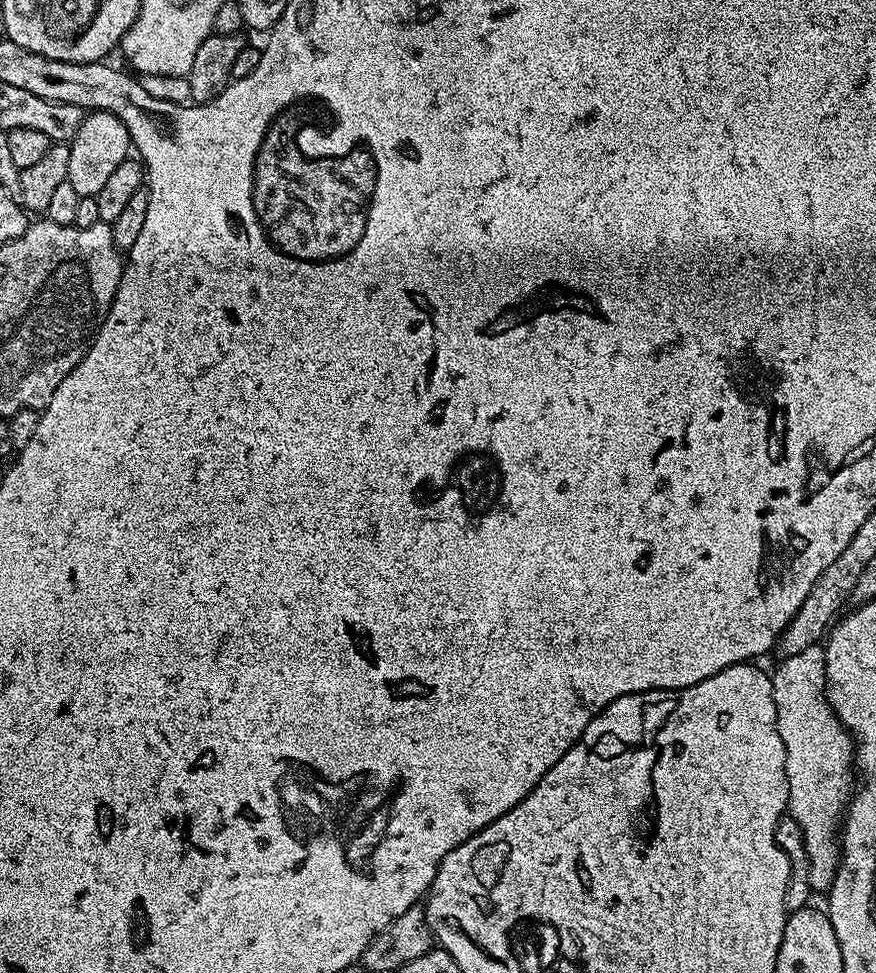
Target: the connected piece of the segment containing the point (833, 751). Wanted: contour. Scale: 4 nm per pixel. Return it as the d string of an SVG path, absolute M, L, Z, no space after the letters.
M812 644L802 654L785 656L779 661L776 672L771 673L772 693L776 707L778 734L786 750L786 778L788 779L787 815L802 826L802 840L806 842L806 854L810 858L810 886L813 893L824 894L836 877L838 863L838 829L846 805L854 791L854 740L846 731L824 694L824 650L820 644Z

